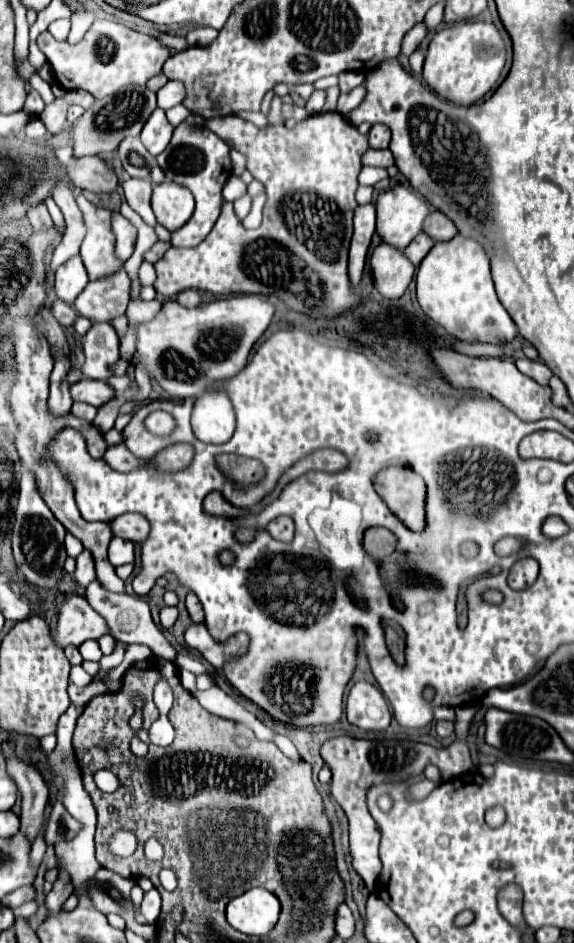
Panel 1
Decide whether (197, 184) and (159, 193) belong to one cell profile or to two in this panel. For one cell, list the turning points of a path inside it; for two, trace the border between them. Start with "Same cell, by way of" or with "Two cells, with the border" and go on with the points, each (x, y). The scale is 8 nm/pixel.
Two cells, with the border (166, 180), (186, 187), (194, 197), (193, 216), (181, 229), (172, 234)

